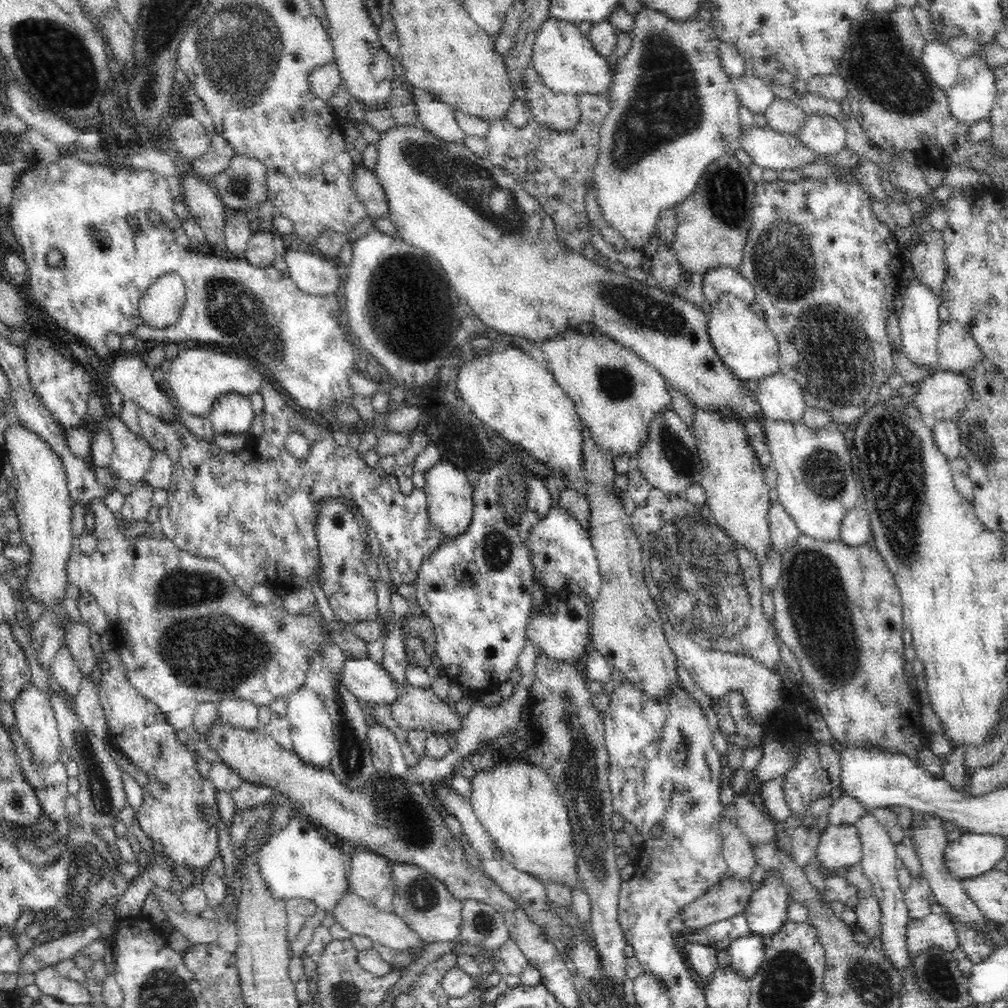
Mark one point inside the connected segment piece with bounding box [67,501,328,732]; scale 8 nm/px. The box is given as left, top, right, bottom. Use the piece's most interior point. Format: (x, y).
(186, 633)

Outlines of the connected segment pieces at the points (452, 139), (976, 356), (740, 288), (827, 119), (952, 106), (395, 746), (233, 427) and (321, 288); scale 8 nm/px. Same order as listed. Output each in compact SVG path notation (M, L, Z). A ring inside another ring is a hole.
M406 79L401 84L410 91L412 99L414 98L413 103L420 122L419 127L424 132L434 137L434 141L442 141L448 146L464 145L467 136L454 118L454 109L432 98L428 91L416 88Z
M953 319L940 324L937 348L941 371L960 373L984 359L972 336Z
M719 268L710 271L703 280L703 293L706 300L717 303L722 296L736 297L741 303L751 308L756 303L756 291L736 269Z
M812 114L805 115L804 119L794 137L806 149L818 156L838 154L844 150L846 135L839 118L830 114Z
M976 55L961 59L956 84L946 92L948 115L962 128L988 121L997 97L996 79Z
M372 722L369 741L375 769L381 775L393 775L406 778L409 767L404 761L400 743L383 725Z
M230 394L220 396L208 415L213 429L222 436L228 434L250 434L254 410L246 396Z
M286 248L283 256L287 262L288 273L302 292L324 296L338 290L342 267L328 262L322 254Z

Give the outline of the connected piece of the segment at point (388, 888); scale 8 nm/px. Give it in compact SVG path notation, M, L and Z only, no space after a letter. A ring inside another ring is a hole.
M355 848L349 850L352 860L352 893L364 900L364 903L372 905L382 913L392 913L395 885L392 881L393 863L384 858L371 854L366 850Z

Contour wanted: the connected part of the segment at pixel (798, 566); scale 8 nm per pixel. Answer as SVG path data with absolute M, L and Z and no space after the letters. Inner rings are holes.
M802 535L791 549L782 556L783 571L780 574L776 587L773 588L772 598L774 598L775 608L775 626L782 639L784 646L794 653L799 662L803 680L813 690L816 709L822 718L821 725L828 728L835 744L875 744L880 748L887 748L892 752L904 752L912 758L916 758L916 752L920 746L921 740L928 740L929 732L923 727L920 720L920 710L923 705L923 699L916 697L907 683L907 677L904 674L904 643L902 642L903 607L901 604L900 593L894 577L887 562L881 554L874 549L872 543L864 543L860 546L851 547L841 541L826 541L810 536Z

